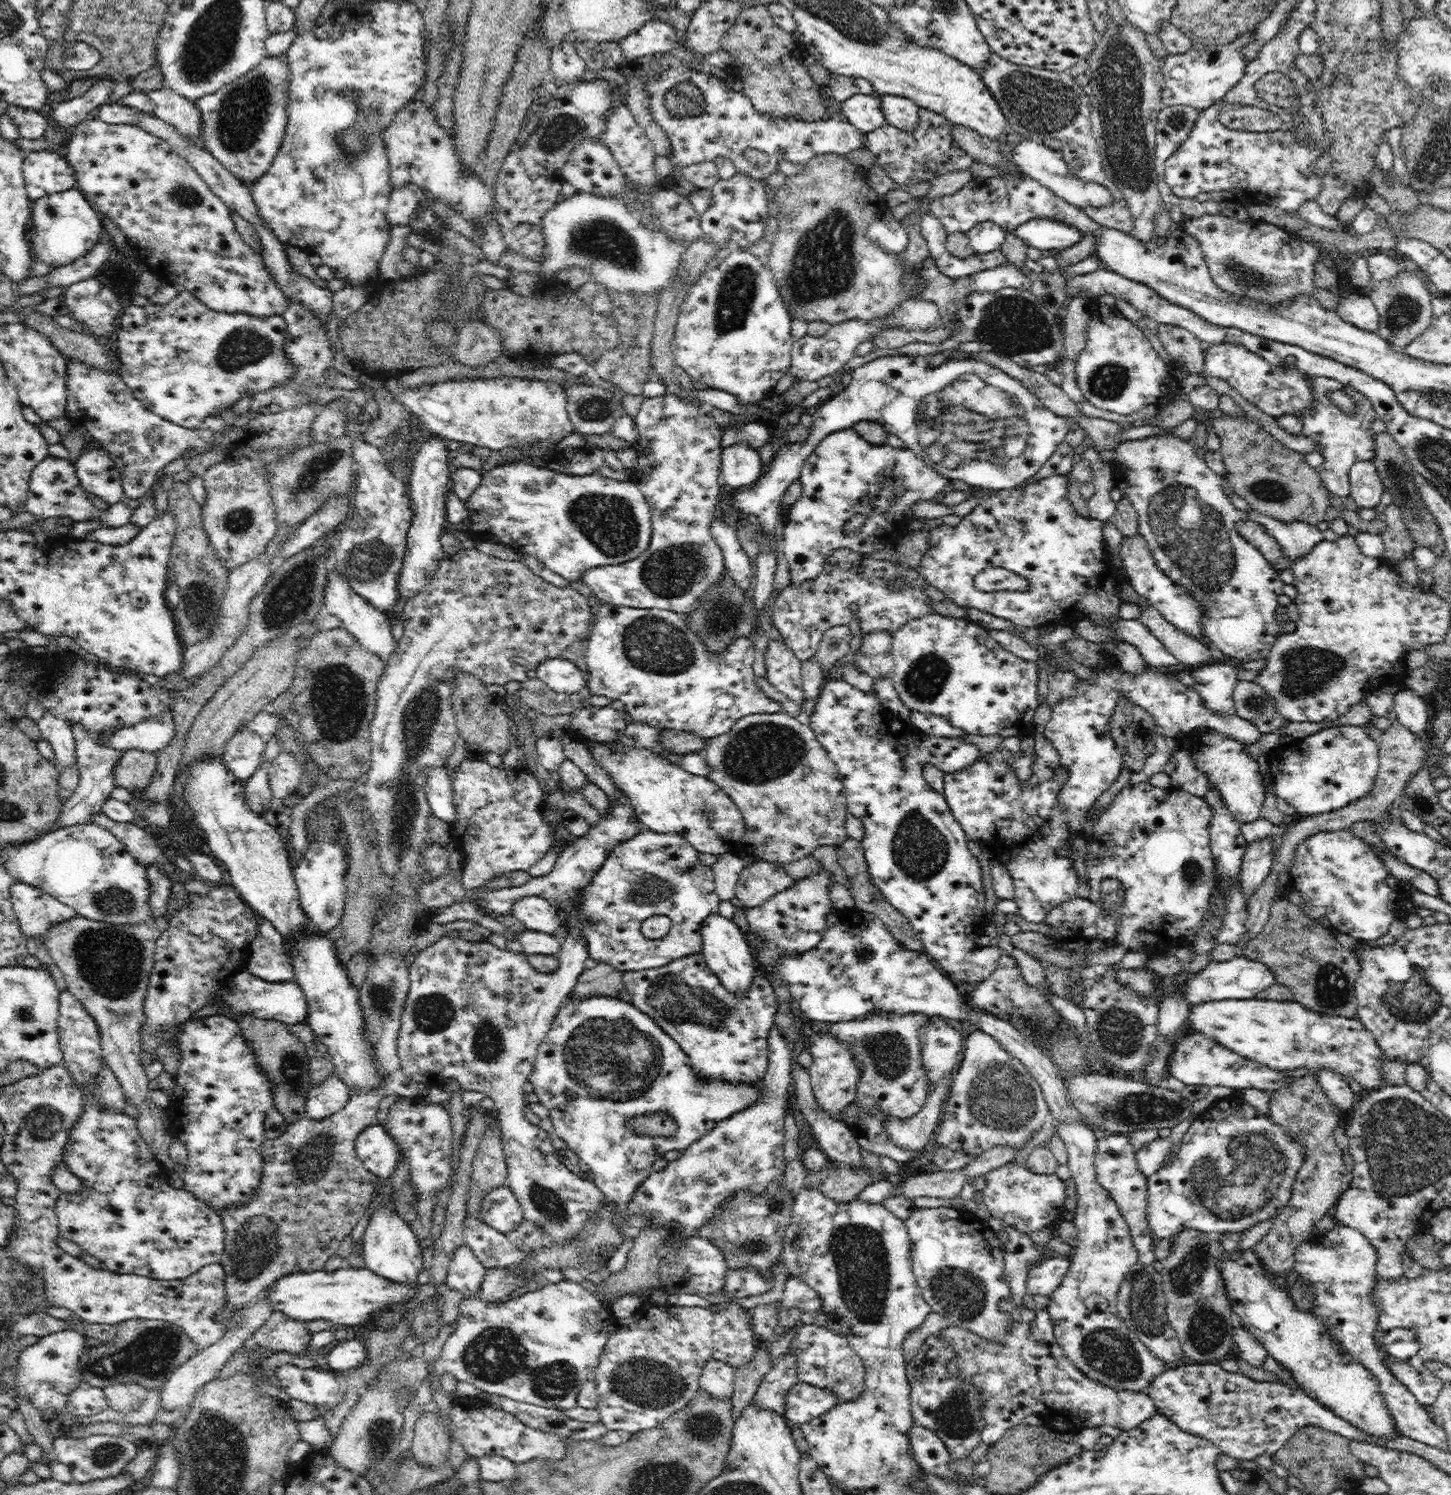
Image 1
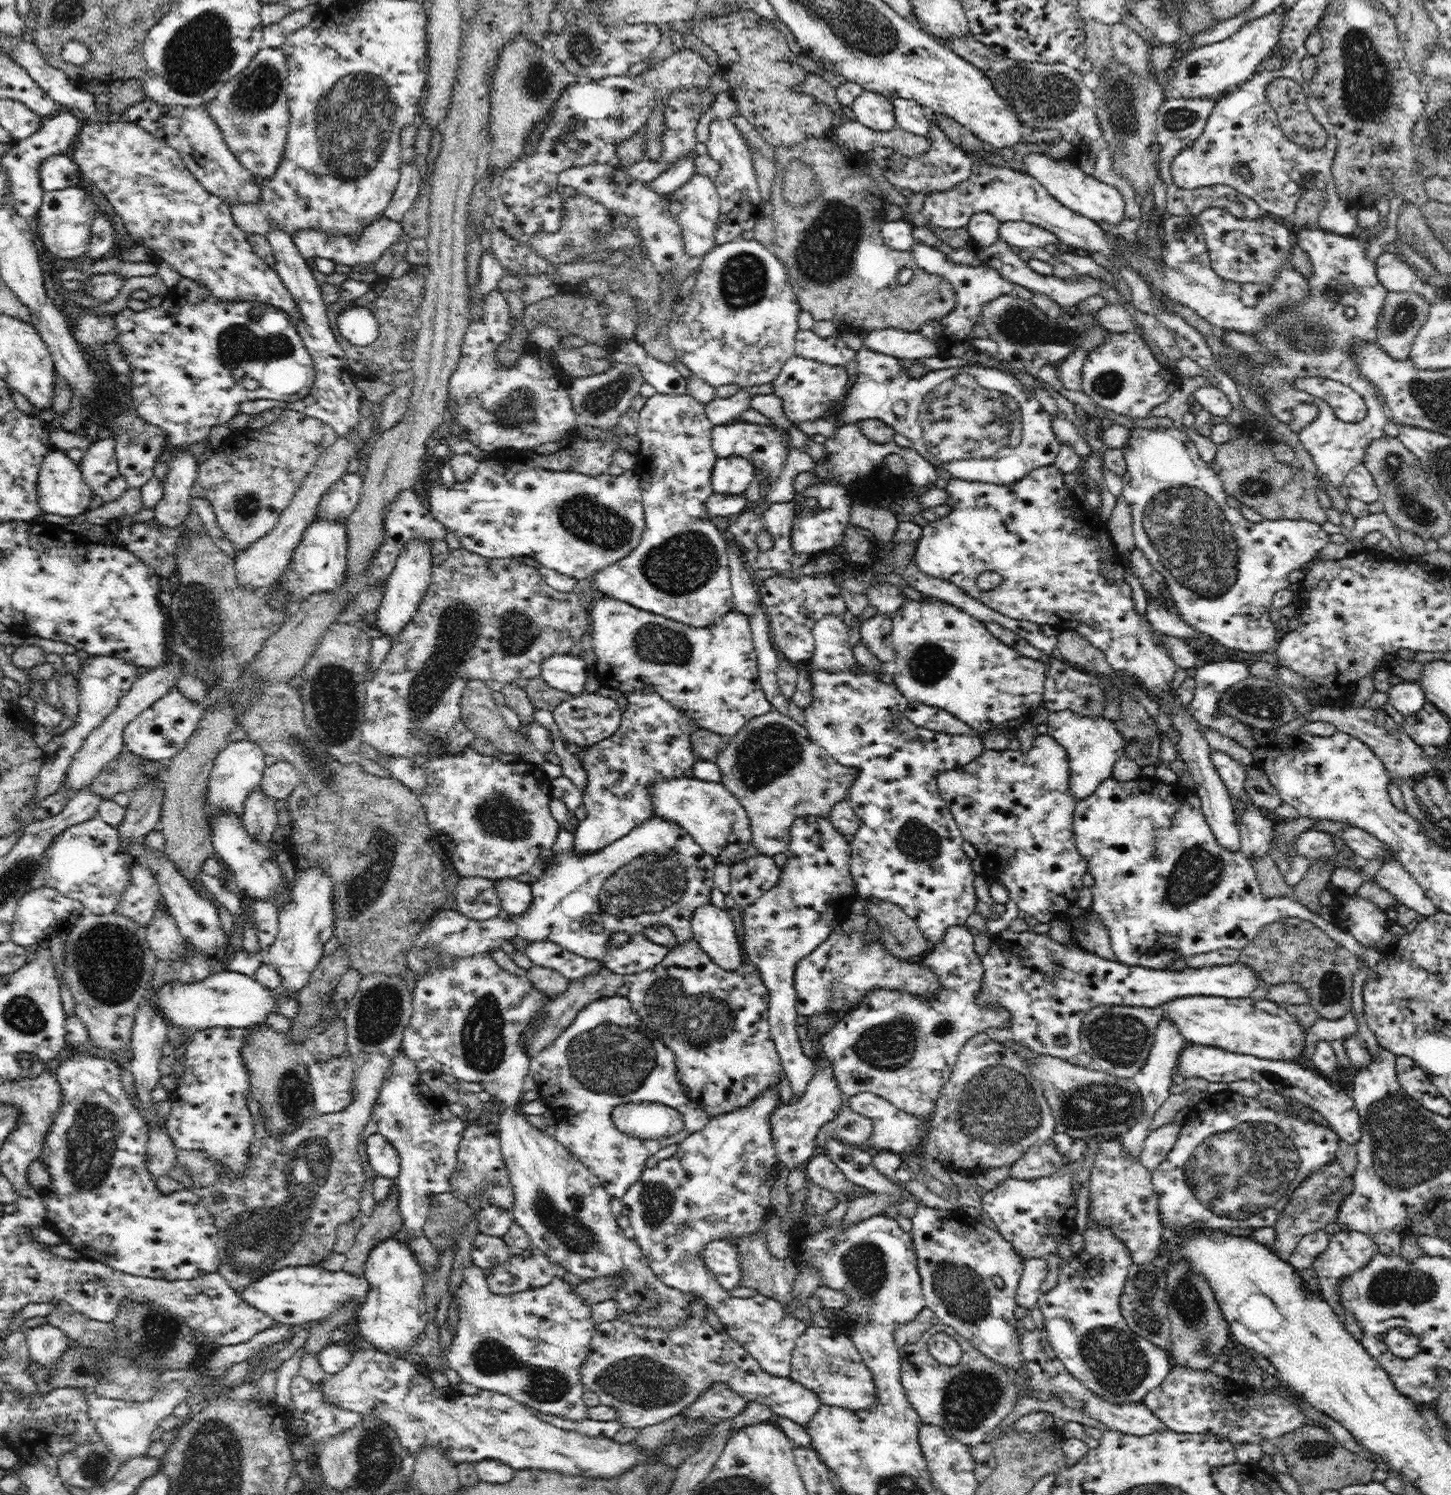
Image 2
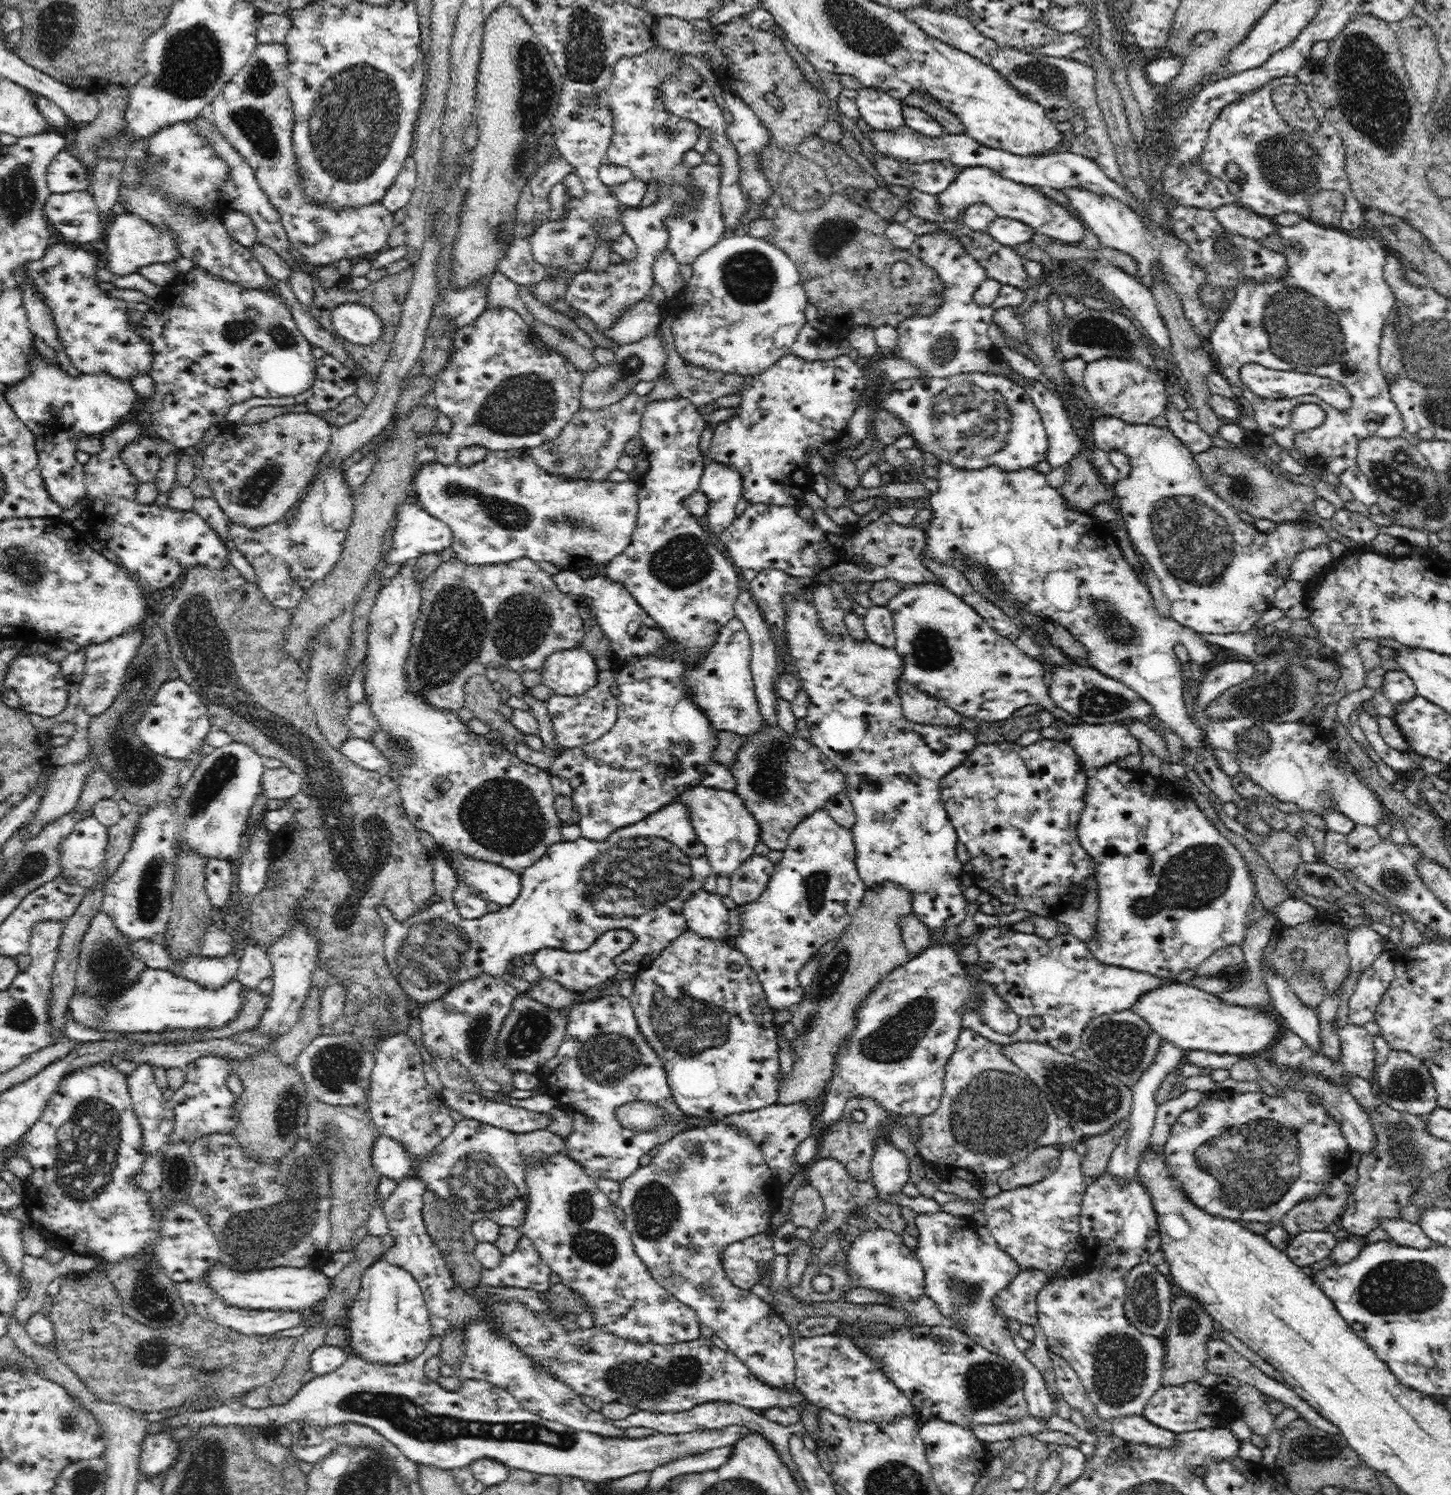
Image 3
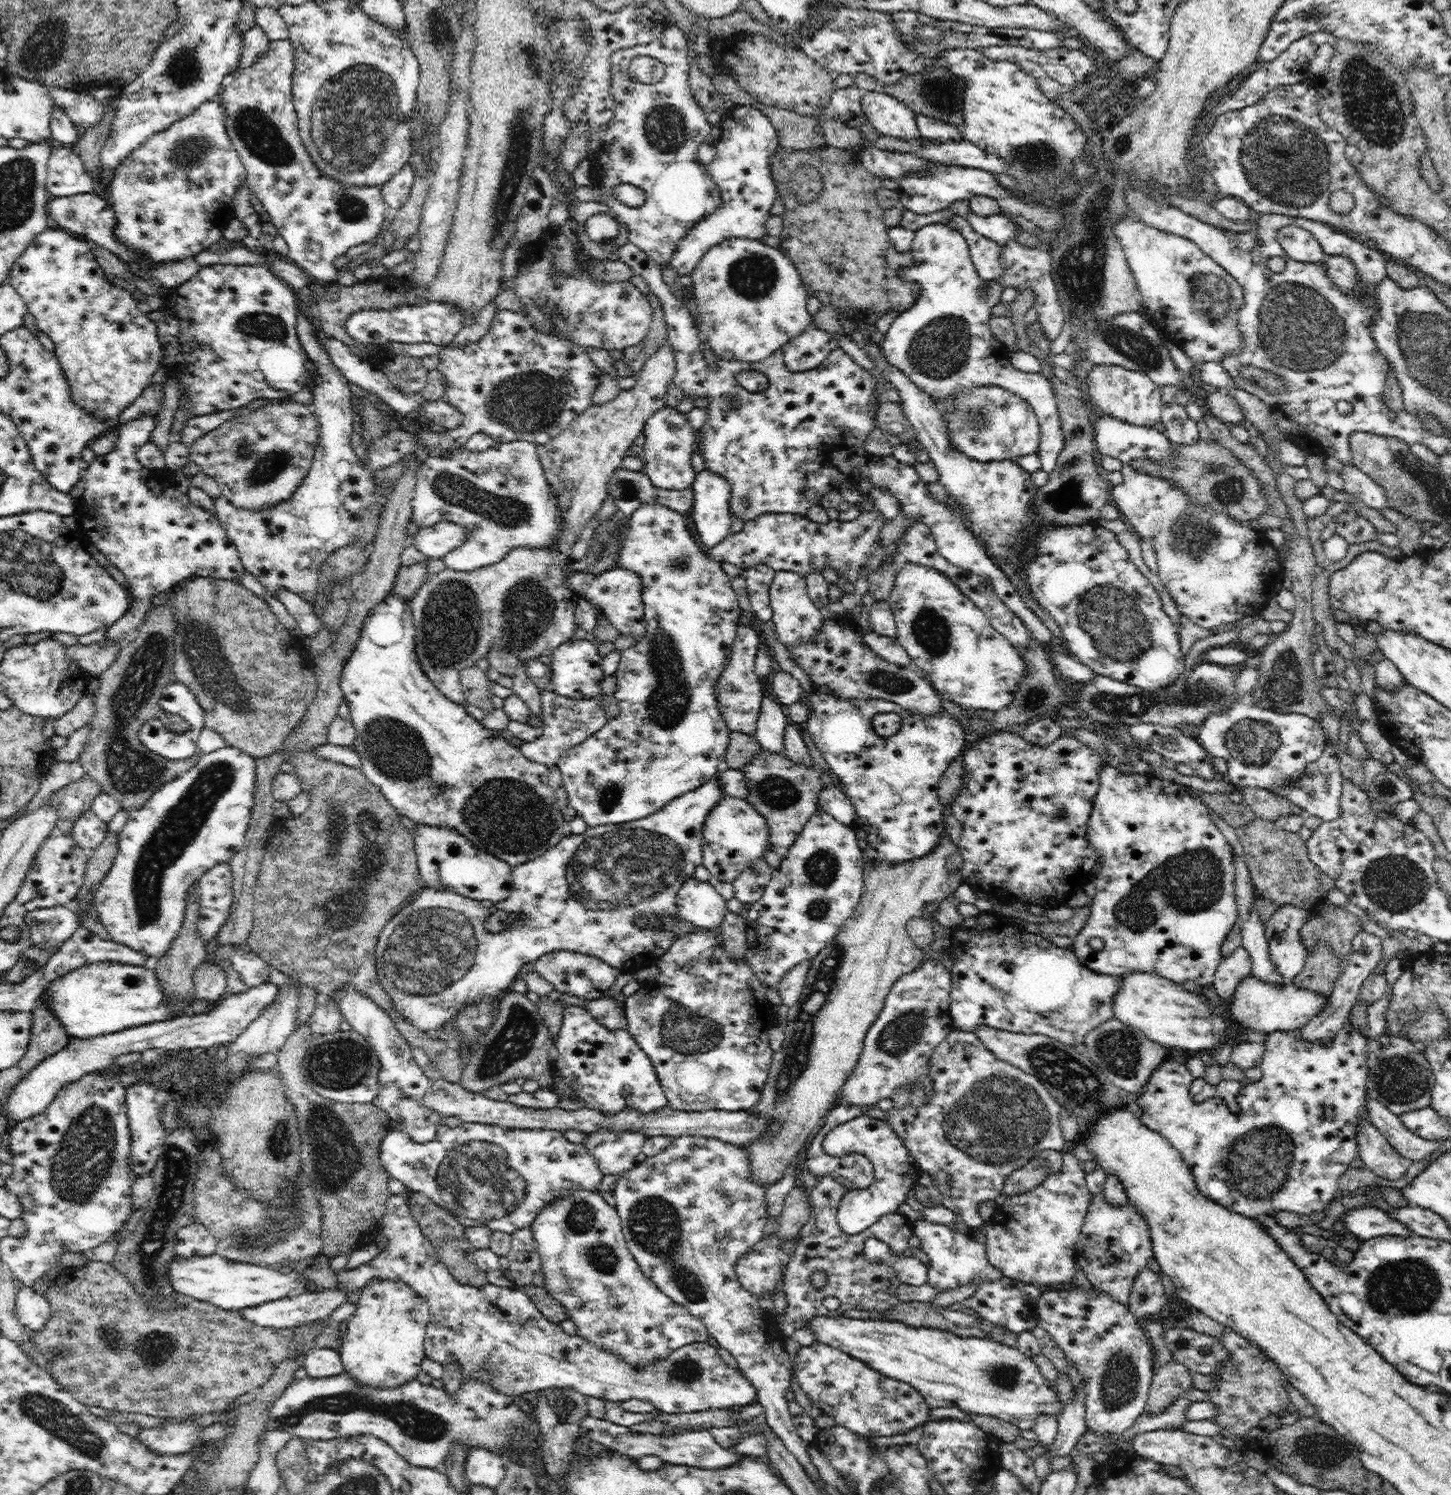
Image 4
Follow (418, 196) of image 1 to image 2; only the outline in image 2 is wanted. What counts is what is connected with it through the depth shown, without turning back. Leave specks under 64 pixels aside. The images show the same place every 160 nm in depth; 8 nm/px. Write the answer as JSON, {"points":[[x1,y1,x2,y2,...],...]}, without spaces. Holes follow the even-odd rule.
{"points":[[414,162,401,164,400,178,396,190,385,208,384,216,386,218,400,223,406,211,410,210,414,198,418,196,420,181,420,173]]}

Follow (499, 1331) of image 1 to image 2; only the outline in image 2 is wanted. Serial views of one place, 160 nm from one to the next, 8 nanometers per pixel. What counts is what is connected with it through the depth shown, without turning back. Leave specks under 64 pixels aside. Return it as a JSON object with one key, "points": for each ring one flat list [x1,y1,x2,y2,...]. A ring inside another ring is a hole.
{"points":[[466,1265,463,1274,457,1299,458,1324,448,1347,449,1368,458,1372,461,1382,508,1395,542,1413,573,1421,587,1419,589,1406,584,1403,585,1388,578,1368,590,1355,590,1340,596,1326,590,1305,575,1294,573,1286,565,1282,560,1273,546,1287,505,1296,489,1290,484,1271,478,1265]]}

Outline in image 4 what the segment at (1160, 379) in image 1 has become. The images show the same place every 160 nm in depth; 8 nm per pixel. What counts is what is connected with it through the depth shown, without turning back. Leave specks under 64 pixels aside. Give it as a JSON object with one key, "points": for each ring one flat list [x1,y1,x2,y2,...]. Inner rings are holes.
{"points":[[1097,364,1087,374,1085,384,1092,403,1101,408,1105,415,1140,427,1152,427,1161,420,1161,386,1155,385,1150,377,1140,371,1118,365]]}

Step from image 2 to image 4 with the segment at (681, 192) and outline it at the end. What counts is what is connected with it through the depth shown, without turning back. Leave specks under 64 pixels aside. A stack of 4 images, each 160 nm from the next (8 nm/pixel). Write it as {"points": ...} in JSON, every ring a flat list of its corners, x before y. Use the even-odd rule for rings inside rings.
{"points":[[736,105,722,113,721,137,715,146,714,160,706,165,721,192,722,204,712,214,699,220,681,238,670,260,678,275,691,275,706,252,726,239,762,240,766,235,766,219,779,196,771,170,771,158,779,147,777,130,759,105]]}

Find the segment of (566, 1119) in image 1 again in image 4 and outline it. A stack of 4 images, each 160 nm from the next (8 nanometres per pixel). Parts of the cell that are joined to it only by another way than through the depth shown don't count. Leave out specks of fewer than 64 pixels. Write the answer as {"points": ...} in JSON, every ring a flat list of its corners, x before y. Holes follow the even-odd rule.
{"points":[[568,1005,563,1010,563,1024,559,1028,555,1047,557,1053,553,1064,559,1077,570,1086,573,1098,580,1098,588,1108,599,1110,604,1114,616,1114,624,1108,635,1108,640,1112,654,1112,668,1105,668,1099,661,1089,652,1061,640,1049,640,1045,636,1043,636,1039,630,1034,628,1028,608,1029,606,1025,597,1022,586,1007],[602,1129,590,1134,587,1134,585,1140,586,1150,598,1161,599,1169,606,1174,615,1174,622,1176,631,1168,634,1168,638,1163,636,1156,642,1152,642,1146,646,1142,647,1136,642,1131,614,1131,610,1129]]}

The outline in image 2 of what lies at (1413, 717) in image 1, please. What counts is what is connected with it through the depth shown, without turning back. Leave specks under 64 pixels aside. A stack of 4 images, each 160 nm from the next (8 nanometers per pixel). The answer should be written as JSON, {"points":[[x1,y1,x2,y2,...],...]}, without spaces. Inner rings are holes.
{"points":[[1404,680,1401,683,1390,686,1387,693,1387,702,1405,717,1416,714,1426,701,1419,682]]}

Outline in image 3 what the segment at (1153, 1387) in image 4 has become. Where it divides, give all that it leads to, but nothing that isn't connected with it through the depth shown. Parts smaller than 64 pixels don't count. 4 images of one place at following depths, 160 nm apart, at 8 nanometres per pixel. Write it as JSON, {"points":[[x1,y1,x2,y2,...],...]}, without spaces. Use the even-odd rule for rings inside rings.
{"points":[[1177,1291,1171,1304,1171,1315,1166,1334,1163,1336,1165,1345,1165,1360,1162,1365,1161,1386,1181,1385,1185,1382,1196,1382,1207,1373,1206,1342,1218,1335,1219,1326,1208,1315,1204,1305,1189,1296,1186,1292]]}

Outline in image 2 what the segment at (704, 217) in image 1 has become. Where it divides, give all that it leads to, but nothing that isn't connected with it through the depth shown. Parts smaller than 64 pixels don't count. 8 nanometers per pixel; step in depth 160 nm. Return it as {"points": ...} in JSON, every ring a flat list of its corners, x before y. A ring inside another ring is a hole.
{"points":[[730,118,711,122,706,144,707,154,720,163,720,170,713,180,719,194,720,206,715,241,717,244,724,244,738,239,743,232,753,230,756,220,763,216,760,212,763,202,752,164,752,154]]}

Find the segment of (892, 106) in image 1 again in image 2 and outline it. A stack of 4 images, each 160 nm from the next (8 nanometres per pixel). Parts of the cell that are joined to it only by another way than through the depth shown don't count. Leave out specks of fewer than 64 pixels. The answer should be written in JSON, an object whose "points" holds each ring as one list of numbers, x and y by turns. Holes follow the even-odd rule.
{"points":[[897,98,892,102,895,119,900,128,920,136,928,136,932,121,924,116,922,106,914,100]]}

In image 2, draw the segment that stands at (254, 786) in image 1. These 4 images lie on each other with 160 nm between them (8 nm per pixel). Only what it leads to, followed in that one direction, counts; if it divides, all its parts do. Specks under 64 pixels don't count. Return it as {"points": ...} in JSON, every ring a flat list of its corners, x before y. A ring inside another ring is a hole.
{"points":[[260,785,250,791,244,802,244,814,241,817,244,829,250,833,250,837,258,839,260,843,272,842,272,833,278,826,275,803,274,798,262,793]]}

